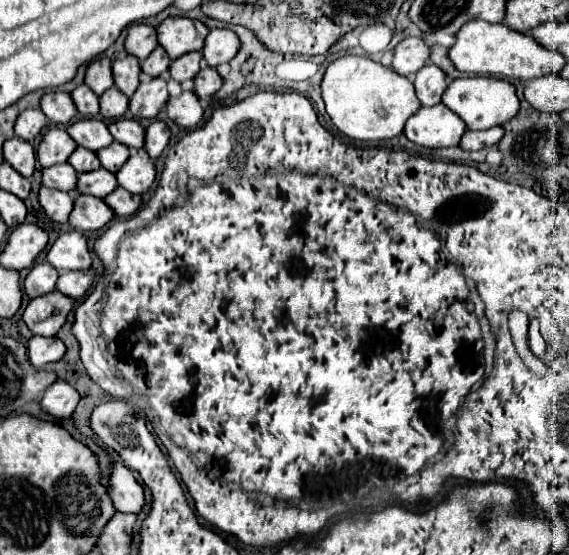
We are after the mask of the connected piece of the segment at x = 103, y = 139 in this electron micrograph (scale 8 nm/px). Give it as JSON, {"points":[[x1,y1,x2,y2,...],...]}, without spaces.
{"points":[[84,118,84,120,78,120,74,124,70,124,66,128,66,132,72,136,72,140,82,146,82,148,88,148,92,152,98,152,100,148,108,146,112,142,112,136,108,132,108,126,98,120,98,118]]}

